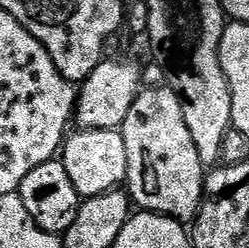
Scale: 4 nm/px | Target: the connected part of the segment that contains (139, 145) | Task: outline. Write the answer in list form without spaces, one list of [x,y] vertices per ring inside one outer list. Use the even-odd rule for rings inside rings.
[[[147,88],[140,91],[134,100],[134,106],[122,126],[120,134],[125,140],[125,156],[127,157],[126,193],[132,203],[140,211],[149,214],[164,214],[166,218],[174,218],[184,224],[194,223],[205,201],[205,167],[197,156],[197,144],[193,144],[193,136],[189,136],[189,128],[185,125],[184,101],[171,88]]]

